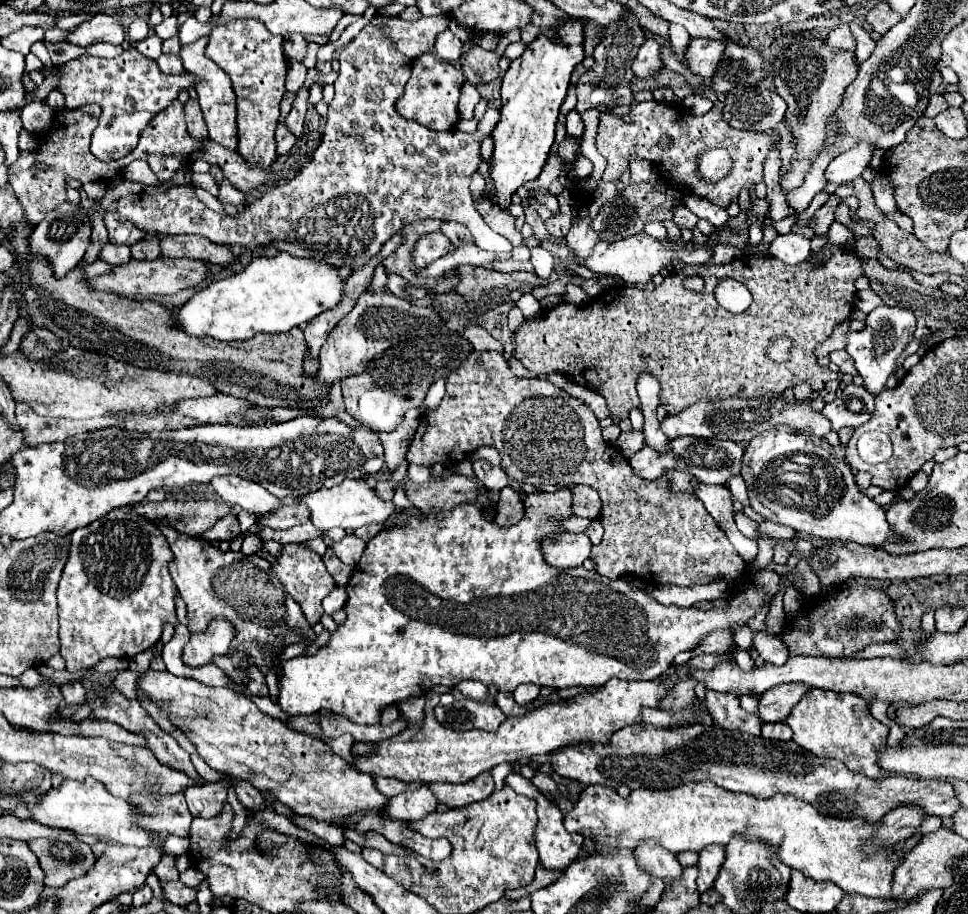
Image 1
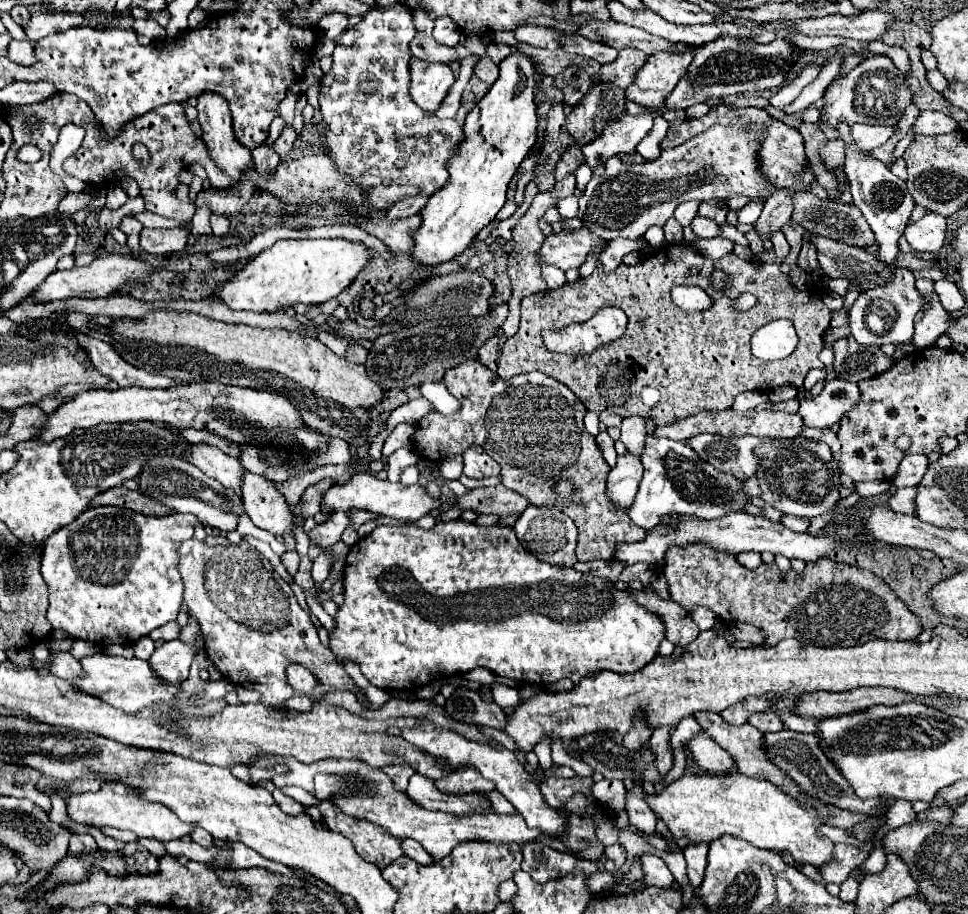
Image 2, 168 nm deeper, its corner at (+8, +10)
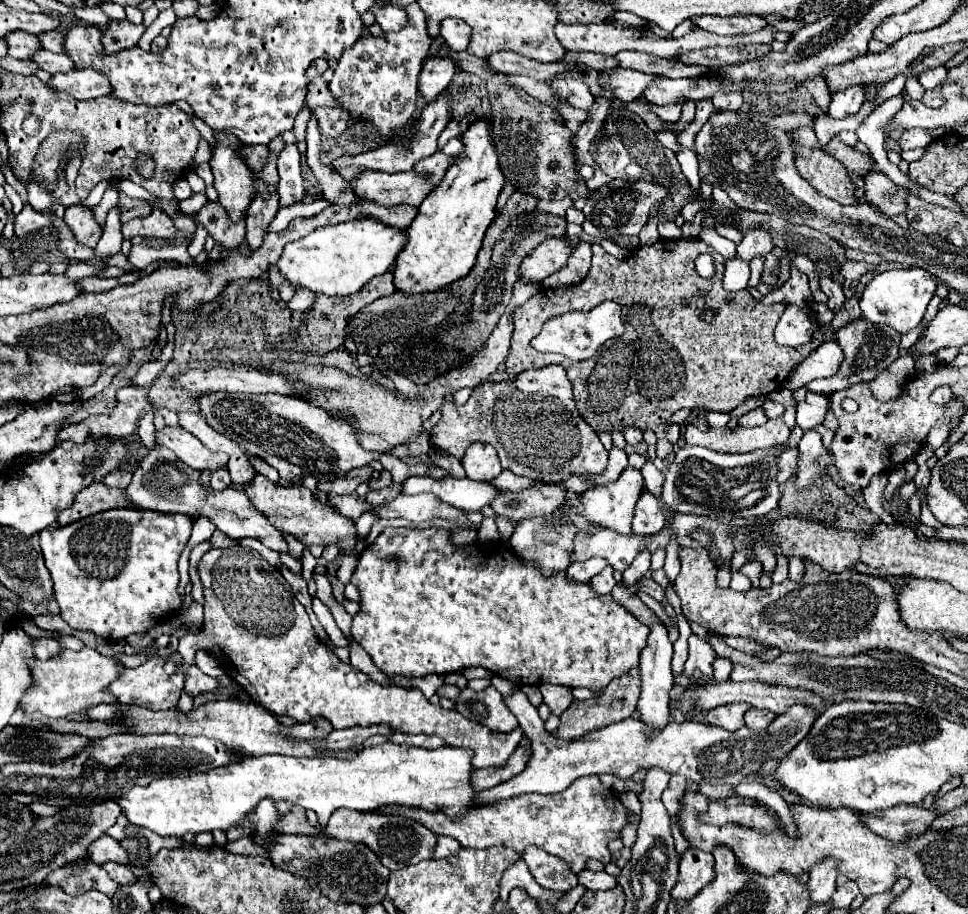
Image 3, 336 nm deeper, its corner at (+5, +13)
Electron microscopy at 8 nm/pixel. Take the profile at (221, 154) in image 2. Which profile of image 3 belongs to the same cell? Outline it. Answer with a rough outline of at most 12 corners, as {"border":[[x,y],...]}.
{"border":[[219,135],[209,161],[219,203],[233,223],[247,217],[253,173],[241,143]]}

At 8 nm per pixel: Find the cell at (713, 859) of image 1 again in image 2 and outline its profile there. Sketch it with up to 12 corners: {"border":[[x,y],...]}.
{"border":[[706,842],[684,848],[688,878],[694,888],[702,884],[706,868]]}

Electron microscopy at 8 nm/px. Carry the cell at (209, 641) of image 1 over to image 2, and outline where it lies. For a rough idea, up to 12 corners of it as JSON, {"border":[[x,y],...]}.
{"border":[[164,642],[150,666],[164,682],[188,678],[198,642]]}

